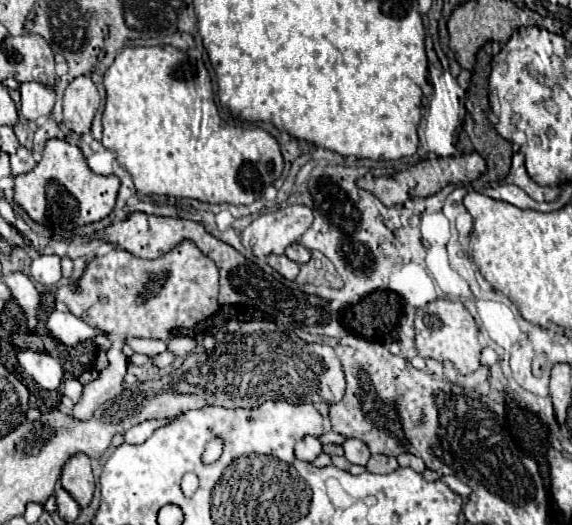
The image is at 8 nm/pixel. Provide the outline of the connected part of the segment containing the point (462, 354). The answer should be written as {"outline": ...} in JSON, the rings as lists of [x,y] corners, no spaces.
{"outline":[[[434,300],[416,312],[416,348],[420,356],[434,358],[438,362],[454,362],[458,372],[470,374],[480,366],[482,346],[478,342],[478,326],[462,302]]]}

